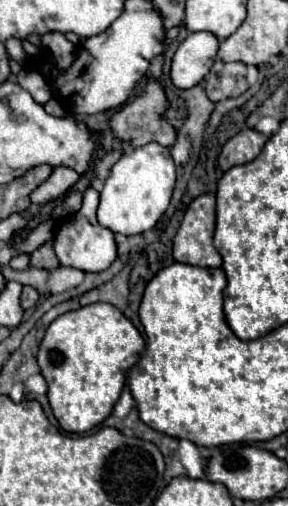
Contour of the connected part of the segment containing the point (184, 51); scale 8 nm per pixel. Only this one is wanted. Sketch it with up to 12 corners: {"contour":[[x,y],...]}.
{"contour":[[191,33],[175,51],[171,81],[195,87],[211,69],[219,39]]}

